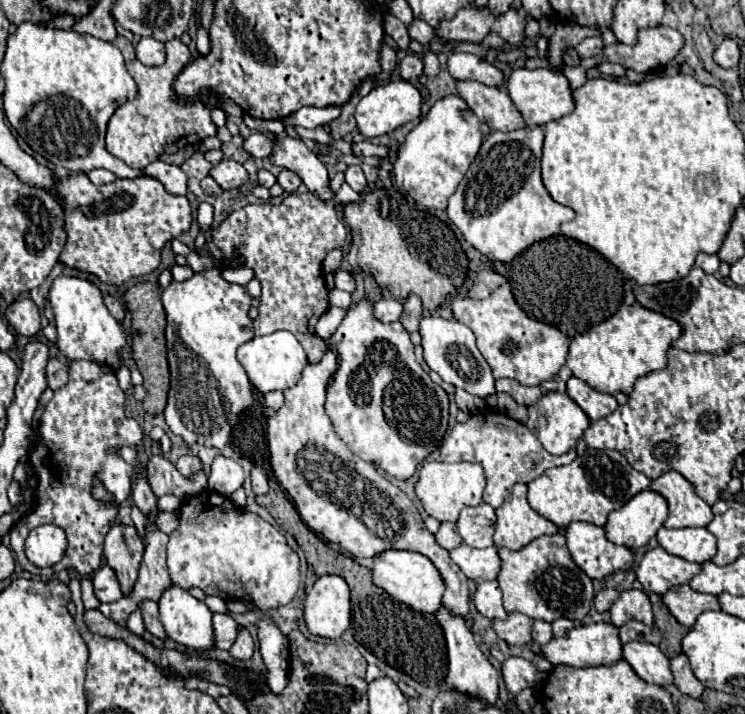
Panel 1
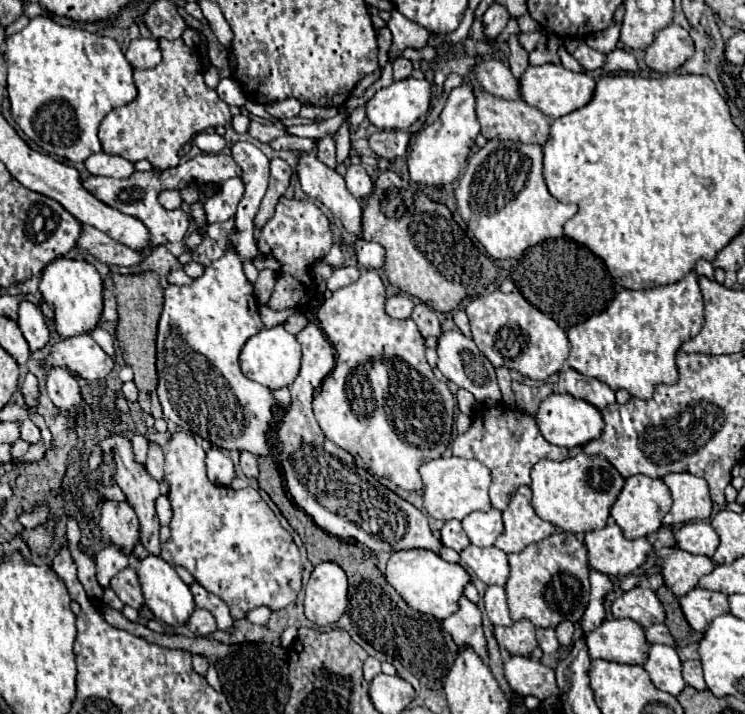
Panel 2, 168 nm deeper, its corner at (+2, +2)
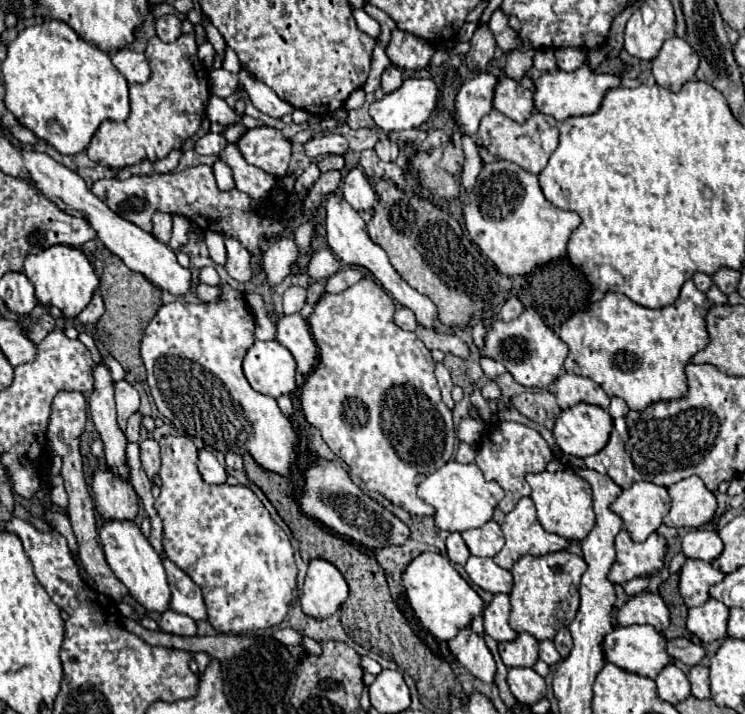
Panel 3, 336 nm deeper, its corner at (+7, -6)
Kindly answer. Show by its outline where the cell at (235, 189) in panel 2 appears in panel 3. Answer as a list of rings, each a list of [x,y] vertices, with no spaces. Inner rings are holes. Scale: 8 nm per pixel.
[[[217,160],[217,162],[213,164],[213,170],[215,170],[215,178],[217,178],[217,186],[219,186],[221,190],[229,192],[229,190],[233,190],[233,188],[235,188],[235,182],[233,182],[233,176],[231,176],[231,170],[229,170],[229,166],[227,166],[225,162]]]

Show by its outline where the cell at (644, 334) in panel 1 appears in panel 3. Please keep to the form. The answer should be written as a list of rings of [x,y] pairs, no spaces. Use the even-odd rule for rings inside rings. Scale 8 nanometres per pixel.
[[[687,280],[683,284],[675,304],[659,310],[639,306],[631,302],[625,294],[607,292],[605,298],[591,304],[589,310],[577,312],[567,322],[563,322],[559,336],[569,346],[565,370],[577,376],[591,378],[605,390],[607,396],[623,398],[631,410],[645,410],[651,402],[681,398],[687,392],[687,378],[683,370],[689,364],[691,356],[707,346],[709,336],[705,330],[705,314],[709,306],[711,302],[705,298],[703,292],[695,288],[693,280]]]

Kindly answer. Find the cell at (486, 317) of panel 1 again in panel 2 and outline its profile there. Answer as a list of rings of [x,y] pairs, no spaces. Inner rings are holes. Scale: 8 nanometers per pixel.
[[[494,290],[466,304],[466,314],[472,326],[472,338],[478,350],[498,368],[506,366],[532,380],[546,380],[560,372],[566,364],[570,342],[566,332],[538,308],[534,308],[520,292],[504,294]]]

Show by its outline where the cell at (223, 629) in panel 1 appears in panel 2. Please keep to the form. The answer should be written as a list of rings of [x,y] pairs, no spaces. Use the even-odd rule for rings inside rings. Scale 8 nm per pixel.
[[[196,608],[190,618],[186,620],[186,628],[194,634],[194,636],[208,636],[210,632],[216,630],[216,620],[208,610],[200,610]]]

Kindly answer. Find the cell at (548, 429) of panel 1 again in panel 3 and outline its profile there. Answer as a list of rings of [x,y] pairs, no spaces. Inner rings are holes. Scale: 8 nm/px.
[[[575,404],[555,418],[553,438],[563,454],[587,458],[607,444],[611,424],[611,416],[603,408]]]

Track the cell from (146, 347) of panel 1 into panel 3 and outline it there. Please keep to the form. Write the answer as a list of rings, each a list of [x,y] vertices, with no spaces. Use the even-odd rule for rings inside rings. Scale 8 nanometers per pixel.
[[[107,248],[95,252],[95,272],[99,276],[99,290],[105,300],[105,314],[97,322],[97,336],[103,348],[125,368],[127,376],[125,380],[129,384],[143,382],[145,380],[145,366],[139,356],[141,348],[141,336],[143,328],[149,324],[149,320],[157,314],[161,306],[161,290],[151,284],[143,274],[129,270],[123,260],[119,260],[115,254],[111,254]]]

